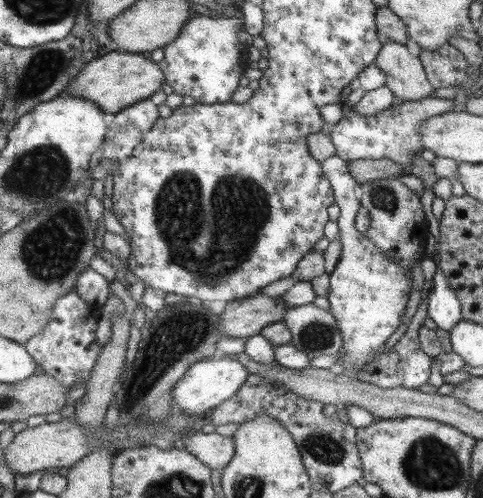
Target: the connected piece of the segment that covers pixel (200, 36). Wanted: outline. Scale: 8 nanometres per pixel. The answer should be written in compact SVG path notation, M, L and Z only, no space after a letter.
M211 11L215 16L192 15L188 22L184 24L183 30L175 41L162 46L164 56L158 62L158 66L163 70L163 81L171 88L172 92L183 96L191 96L195 103L199 104L223 104L229 102L231 94L239 87L239 76L243 70L245 62L245 44L240 43L235 36L237 28L241 28L243 22L237 18L226 17L218 11Z

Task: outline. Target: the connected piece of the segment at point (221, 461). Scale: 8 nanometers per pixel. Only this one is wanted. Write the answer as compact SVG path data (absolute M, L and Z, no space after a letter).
M198 431L181 440L184 445L183 449L198 458L203 465L211 467L211 470L225 468L235 453L234 439L221 437L215 432L203 434Z

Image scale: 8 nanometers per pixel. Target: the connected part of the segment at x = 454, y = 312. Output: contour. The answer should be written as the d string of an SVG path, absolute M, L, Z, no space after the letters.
M438 267L435 268L432 276L425 308L427 316L435 322L437 328L441 328L445 332L449 332L459 320L462 320L461 303Z

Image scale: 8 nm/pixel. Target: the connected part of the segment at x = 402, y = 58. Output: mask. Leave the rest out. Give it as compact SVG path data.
M381 38L381 49L373 64L385 73L384 87L398 102L417 102L434 96L421 60L411 55L402 43Z

